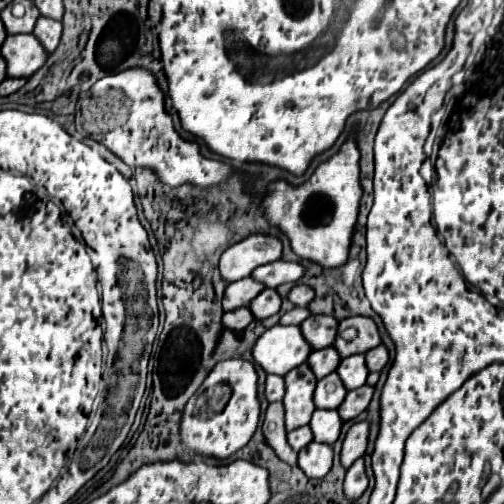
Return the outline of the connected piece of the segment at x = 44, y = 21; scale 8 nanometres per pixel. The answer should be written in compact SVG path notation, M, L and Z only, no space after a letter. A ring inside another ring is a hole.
M40 16L36 22L36 28L34 28L34 36L42 42L42 46L48 52L54 52L60 44L60 38L62 38L62 22Z

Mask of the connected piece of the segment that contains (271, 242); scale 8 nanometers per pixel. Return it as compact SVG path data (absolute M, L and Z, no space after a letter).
M252 234L238 244L232 244L220 258L220 274L228 282L242 280L252 274L254 268L276 262L282 258L282 242L276 236Z

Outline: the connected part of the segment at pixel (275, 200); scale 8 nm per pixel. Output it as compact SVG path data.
M350 138L338 154L316 168L306 184L294 188L284 180L278 180L270 186L262 204L266 208L266 216L290 238L292 250L300 258L314 260L324 268L336 268L348 260L350 238L358 216L358 200L362 194L358 162L360 152L356 142Z

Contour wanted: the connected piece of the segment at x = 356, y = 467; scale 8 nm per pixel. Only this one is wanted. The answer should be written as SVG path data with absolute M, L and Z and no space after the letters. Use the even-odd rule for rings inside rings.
M358 458L346 472L344 492L350 500L358 500L366 488L368 488L368 476L366 476L366 468L364 468L364 458Z

